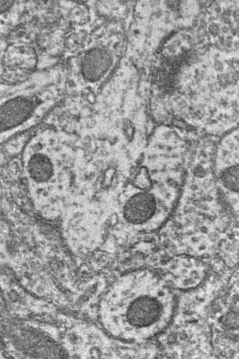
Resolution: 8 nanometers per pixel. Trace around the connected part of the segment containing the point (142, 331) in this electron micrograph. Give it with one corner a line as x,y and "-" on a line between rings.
162,250
145,256
145,268
122,274
112,281
99,302
98,324
114,338
128,342
146,342
163,332
176,309
176,295
156,272
169,259

